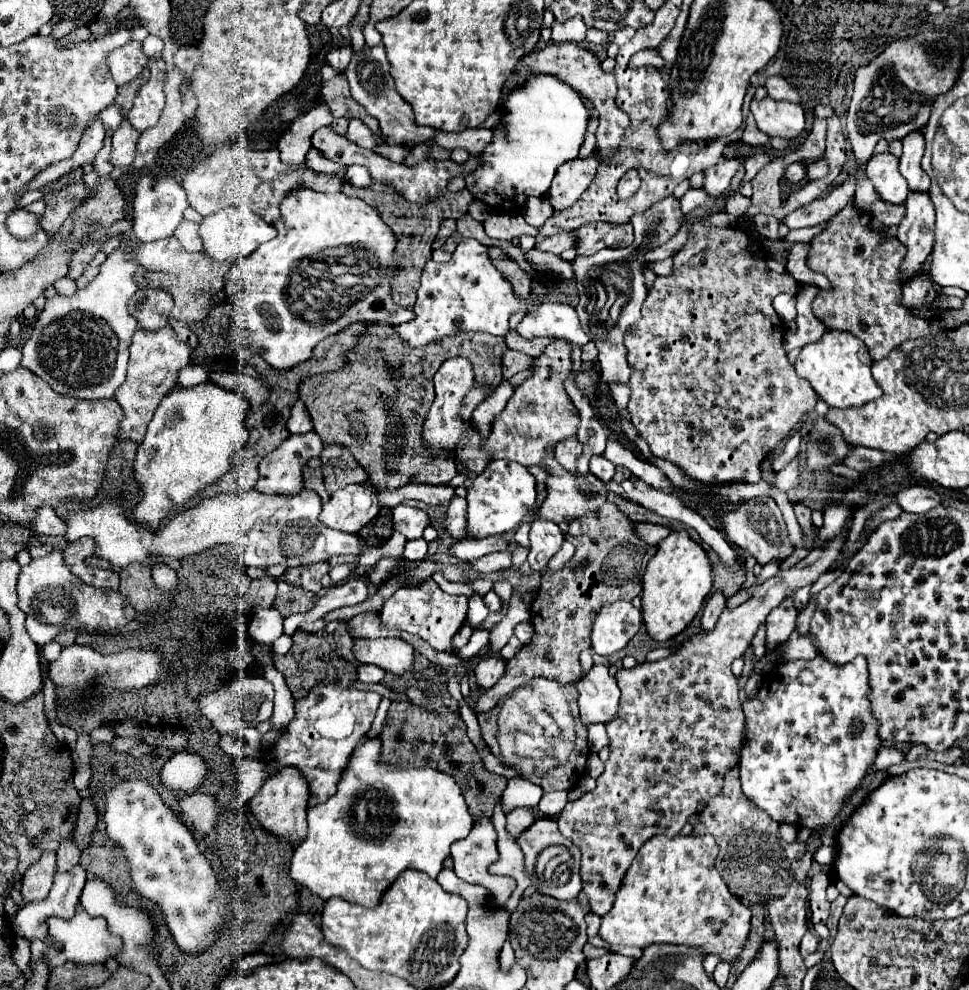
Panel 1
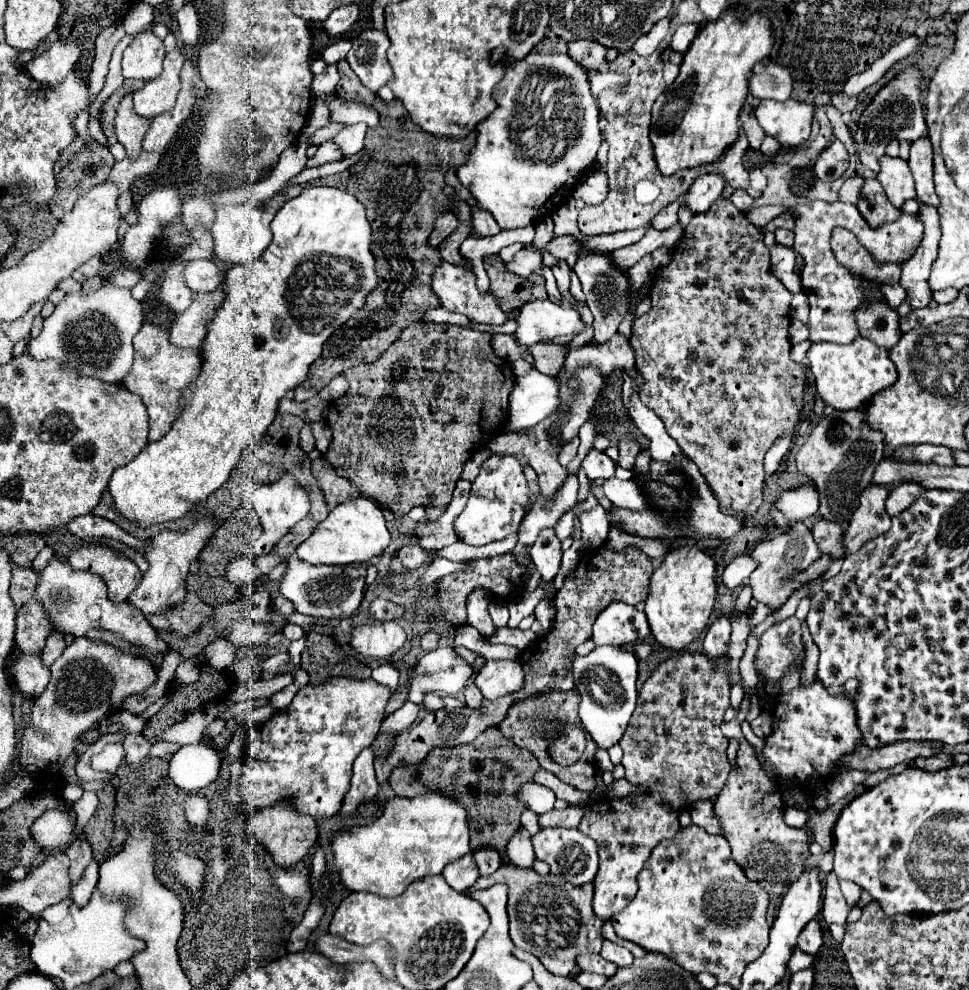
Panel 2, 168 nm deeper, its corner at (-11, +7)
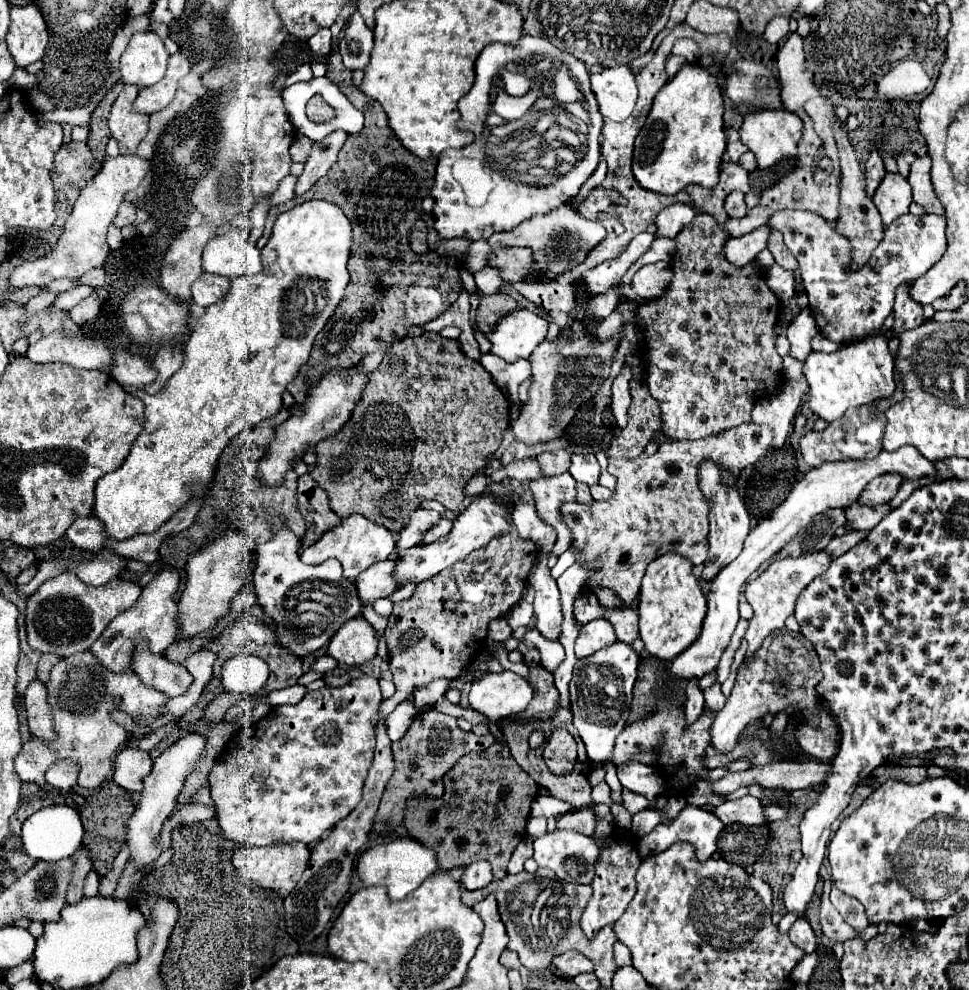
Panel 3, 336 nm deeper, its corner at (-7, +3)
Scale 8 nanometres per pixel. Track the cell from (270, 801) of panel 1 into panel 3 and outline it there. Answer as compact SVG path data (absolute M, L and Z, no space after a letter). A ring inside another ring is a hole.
M298 841L296 843L272 843L272 845L264 845L264 847L236 845L234 857L232 857L236 871L242 875L244 881L252 881L254 885L278 891L284 897L296 887L308 861L310 861L310 849Z

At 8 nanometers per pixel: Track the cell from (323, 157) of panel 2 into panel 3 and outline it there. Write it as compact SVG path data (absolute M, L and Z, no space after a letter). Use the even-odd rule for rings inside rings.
M288 175L282 183L280 183L280 187L272 193L272 205L280 205L280 203L284 203L284 201L288 201L288 199L292 199L294 197L294 187L296 187L296 181L298 181L298 177L294 177L294 175Z

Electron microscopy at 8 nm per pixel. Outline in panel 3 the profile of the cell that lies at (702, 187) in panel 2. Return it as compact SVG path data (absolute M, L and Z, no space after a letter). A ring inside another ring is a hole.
M678 203L670 205L664 211L660 211L656 219L656 229L660 237L676 237L682 227L692 221L696 215L696 207L692 203Z

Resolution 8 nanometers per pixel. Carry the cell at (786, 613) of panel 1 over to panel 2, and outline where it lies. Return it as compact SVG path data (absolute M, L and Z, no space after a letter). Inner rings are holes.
M788 617L774 623L762 637L760 647L754 657L754 669L760 683L780 681L794 665L804 661L804 643L800 633L800 621Z

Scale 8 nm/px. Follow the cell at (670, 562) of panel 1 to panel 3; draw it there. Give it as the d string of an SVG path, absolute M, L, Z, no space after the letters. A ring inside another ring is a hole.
M666 553L648 565L642 579L640 599L640 639L652 657L672 661L700 635L702 621L706 617L706 597L700 589L700 581L694 575L694 565L678 553Z

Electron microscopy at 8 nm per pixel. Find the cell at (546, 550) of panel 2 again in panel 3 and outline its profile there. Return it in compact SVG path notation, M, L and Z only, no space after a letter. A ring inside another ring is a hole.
M546 557L534 563L528 575L528 583L534 589L534 615L536 615L536 629L548 637L548 639L558 639L560 635L560 623L562 623L562 613L560 613L560 593L558 585L550 575L550 567L546 567Z

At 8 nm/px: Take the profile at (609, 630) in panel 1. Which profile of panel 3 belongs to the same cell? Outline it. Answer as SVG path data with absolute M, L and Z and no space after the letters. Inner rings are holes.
M594 619L580 629L580 635L576 639L576 655L580 659L588 657L598 649L612 645L616 641L618 641L616 631L608 619Z

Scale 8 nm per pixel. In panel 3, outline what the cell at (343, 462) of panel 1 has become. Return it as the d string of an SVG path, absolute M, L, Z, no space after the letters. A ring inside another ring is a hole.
M310 473L298 479L298 507L308 525L308 533L302 539L302 547L308 547L308 543L320 539L320 535L328 531L328 527L332 527L336 519L340 519L330 509L328 493L310 477Z

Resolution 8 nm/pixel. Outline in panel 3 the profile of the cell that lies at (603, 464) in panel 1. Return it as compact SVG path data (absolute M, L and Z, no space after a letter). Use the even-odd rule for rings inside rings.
M574 453L572 455L572 465L570 465L570 475L586 485L596 485L600 479L600 465L596 461L594 453Z

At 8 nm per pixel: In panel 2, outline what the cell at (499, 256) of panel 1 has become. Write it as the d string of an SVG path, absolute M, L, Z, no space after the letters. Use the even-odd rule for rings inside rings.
M490 255L484 259L484 267L486 267L486 273L490 277L490 291L492 295L496 297L496 301L500 303L500 309L506 311L510 317L514 317L514 311L518 311L524 303L532 301L532 283L524 277L516 277L512 275L506 267L504 267L504 261L498 257L498 255Z

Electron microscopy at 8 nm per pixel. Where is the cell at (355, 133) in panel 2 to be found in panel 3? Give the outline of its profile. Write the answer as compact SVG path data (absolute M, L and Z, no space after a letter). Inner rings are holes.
M334 131L332 135L314 145L312 153L306 159L304 173L298 177L296 195L306 193L320 177L324 177L338 163L338 153L344 147L346 139L348 139L346 131Z

